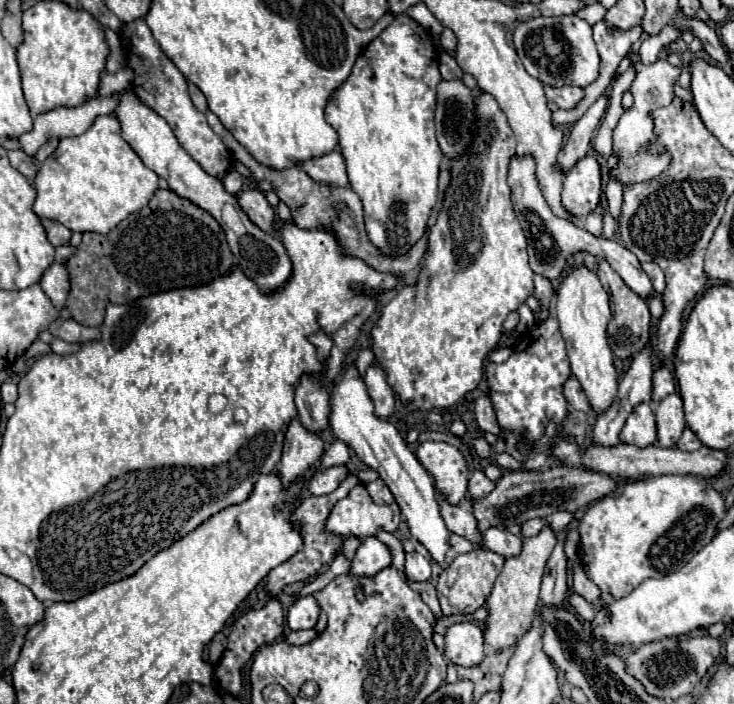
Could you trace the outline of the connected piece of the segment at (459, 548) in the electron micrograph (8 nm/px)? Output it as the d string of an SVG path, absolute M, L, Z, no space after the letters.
M454 533L450 535L450 545L452 545L452 549L454 549L456 553L468 553L468 551L474 549L470 541L466 541L466 539L462 539L460 535L454 535Z

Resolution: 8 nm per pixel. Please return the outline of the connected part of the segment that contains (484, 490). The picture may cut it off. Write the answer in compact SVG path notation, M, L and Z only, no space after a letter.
M474 471L470 475L470 479L468 479L468 495L472 497L472 501L484 499L492 489L494 489L494 483L482 471Z

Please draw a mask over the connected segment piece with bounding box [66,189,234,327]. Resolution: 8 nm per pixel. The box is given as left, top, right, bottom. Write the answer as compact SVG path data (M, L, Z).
M158 189L144 209L128 215L110 233L82 235L82 243L76 247L76 253L66 261L70 273L70 293L66 299L66 307L72 319L80 325L100 327L104 319L104 307L108 301L122 305L150 293L208 283L210 279L228 273L232 269L232 263L234 257L226 243L220 223L208 211L200 209L184 197L178 197L174 191Z

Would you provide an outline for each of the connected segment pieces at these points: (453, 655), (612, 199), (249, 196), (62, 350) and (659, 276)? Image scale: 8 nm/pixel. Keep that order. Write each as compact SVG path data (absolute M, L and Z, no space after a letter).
M474 623L450 625L444 633L444 655L454 665L478 665L484 659L482 629Z
M608 181L608 187L606 187L604 193L606 193L606 199L608 199L608 213L618 223L618 219L622 215L622 185Z
M248 189L238 195L238 205L244 209L244 213L250 217L254 225L258 225L262 231L272 233L272 221L274 221L274 209L266 201L264 193L258 189Z
M54 338L53 342L51 343L51 349L56 354L70 354L78 351L80 349L81 343L70 344L61 339Z
M642 263L642 269L644 269L644 273L650 277L654 291L656 291L656 293L662 293L664 287L666 287L666 279L664 279L662 269L660 269L656 263Z

